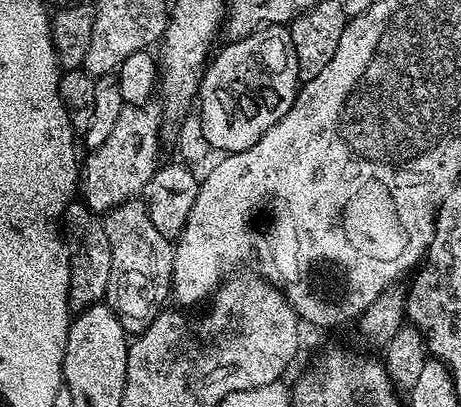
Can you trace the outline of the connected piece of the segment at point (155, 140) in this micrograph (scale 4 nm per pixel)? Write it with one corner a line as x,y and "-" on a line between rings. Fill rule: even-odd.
126,104
123,111
119,111
119,120
115,122
111,135
107,135
105,142
88,154
86,161
84,158
79,169
79,197
88,209
98,215
104,215
124,201
132,201
144,194
153,172
159,168
157,148
161,145
161,121
163,122
163,114
157,107

